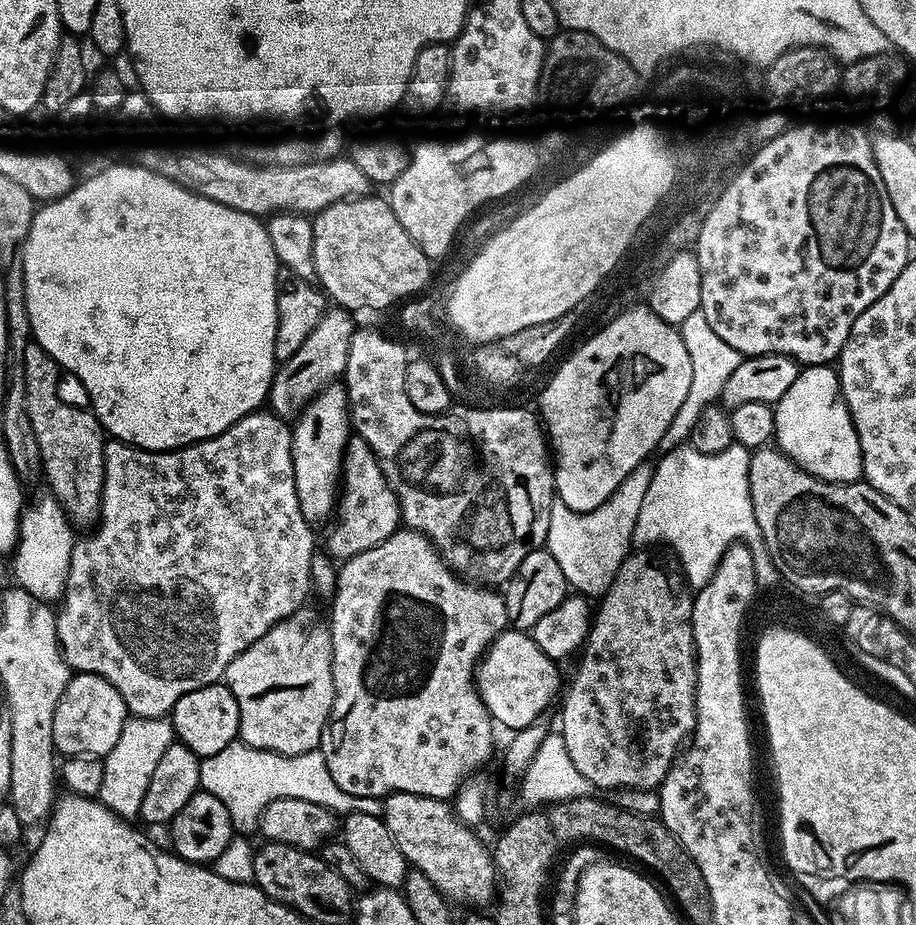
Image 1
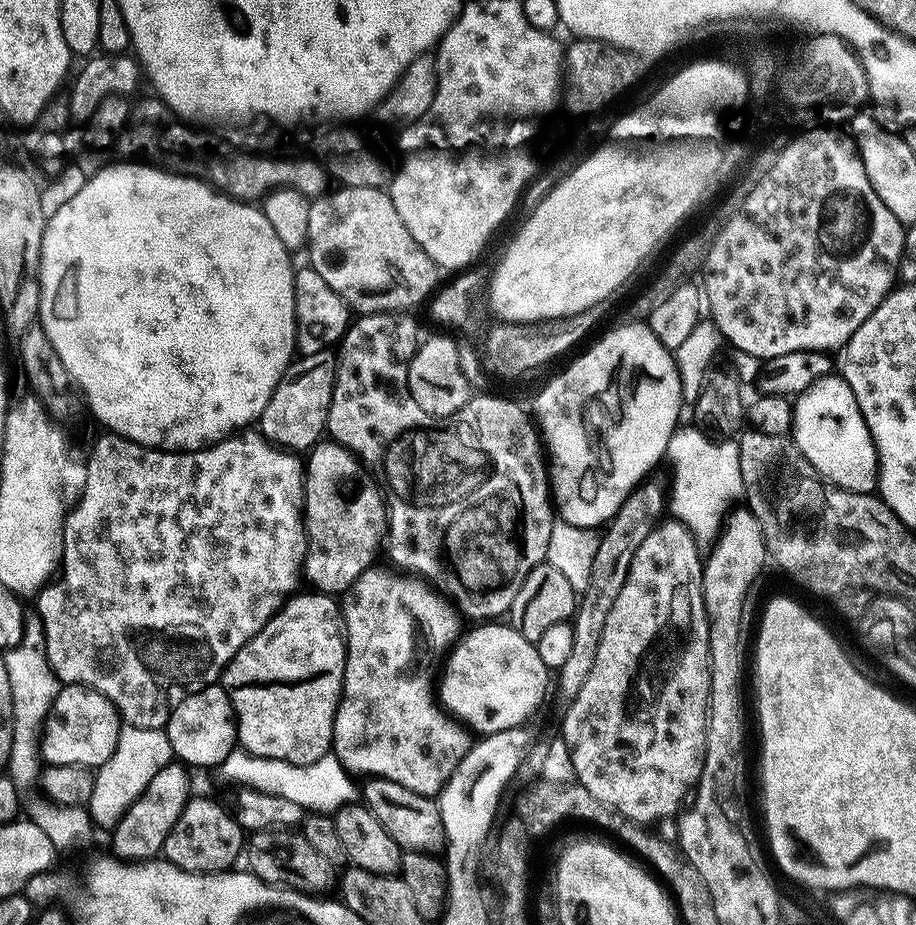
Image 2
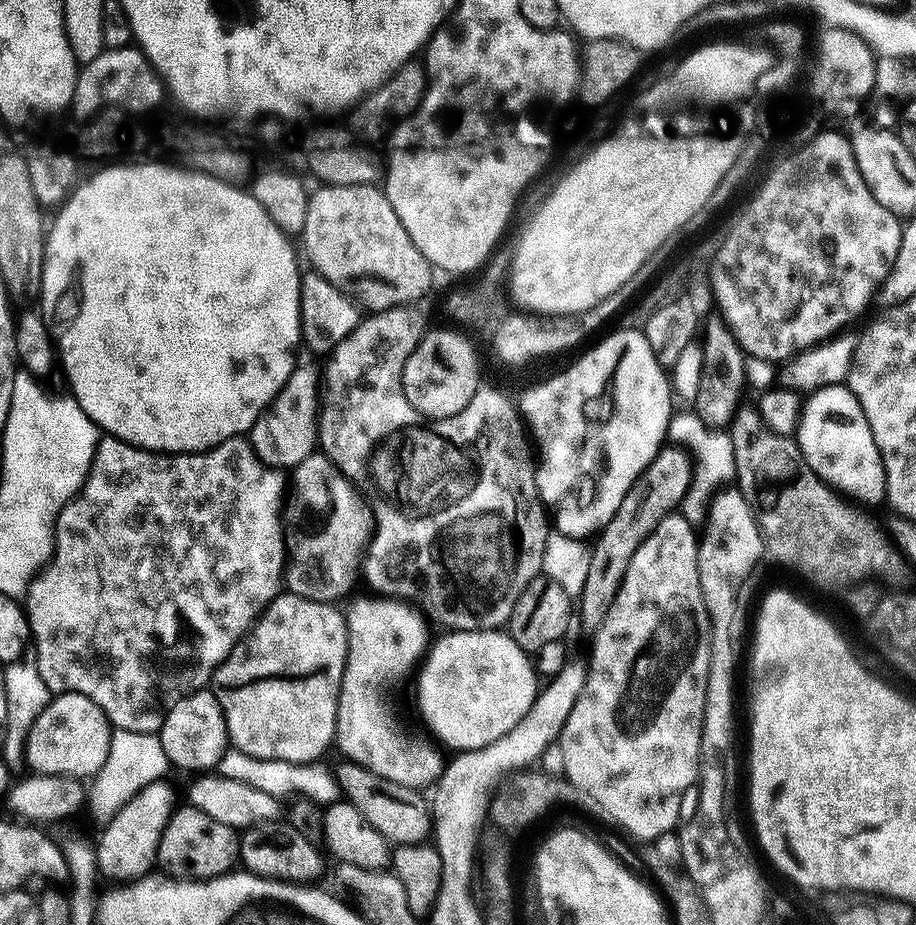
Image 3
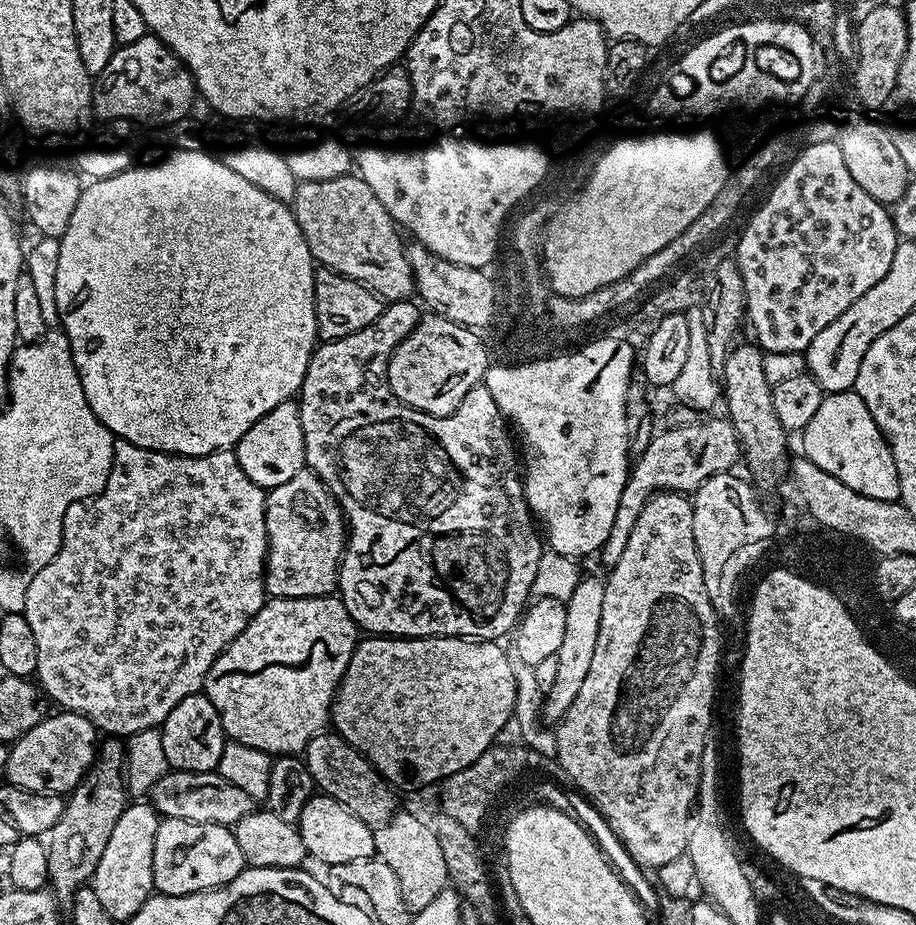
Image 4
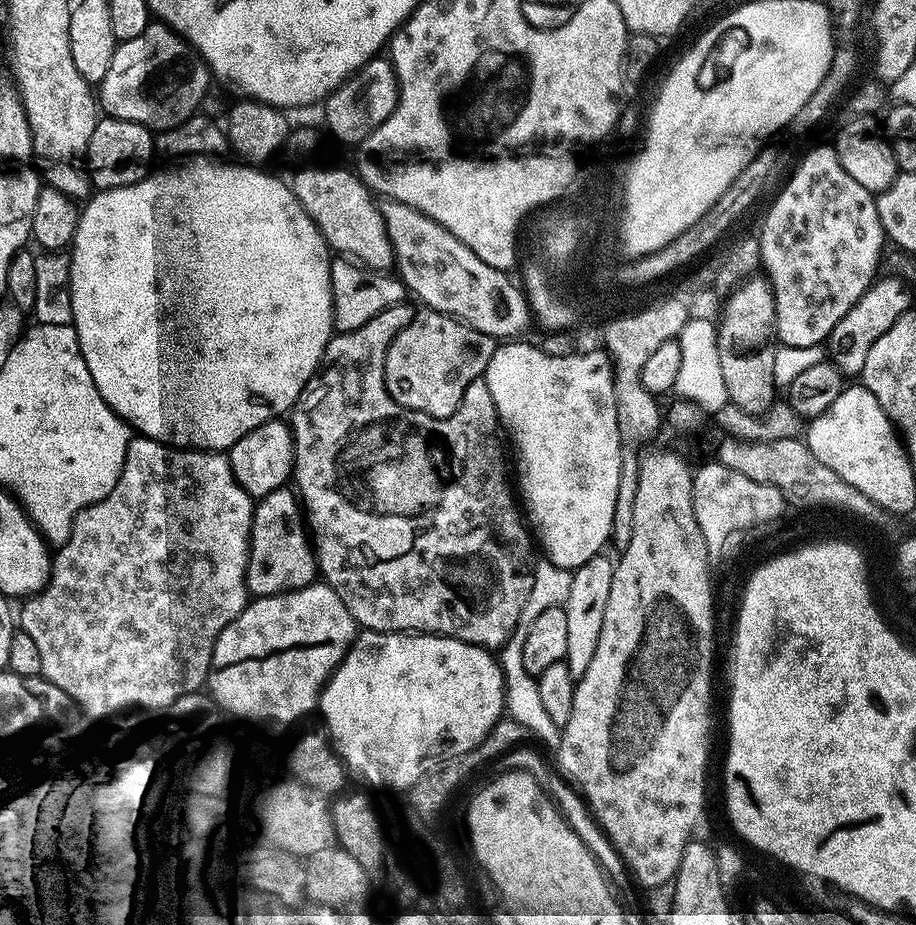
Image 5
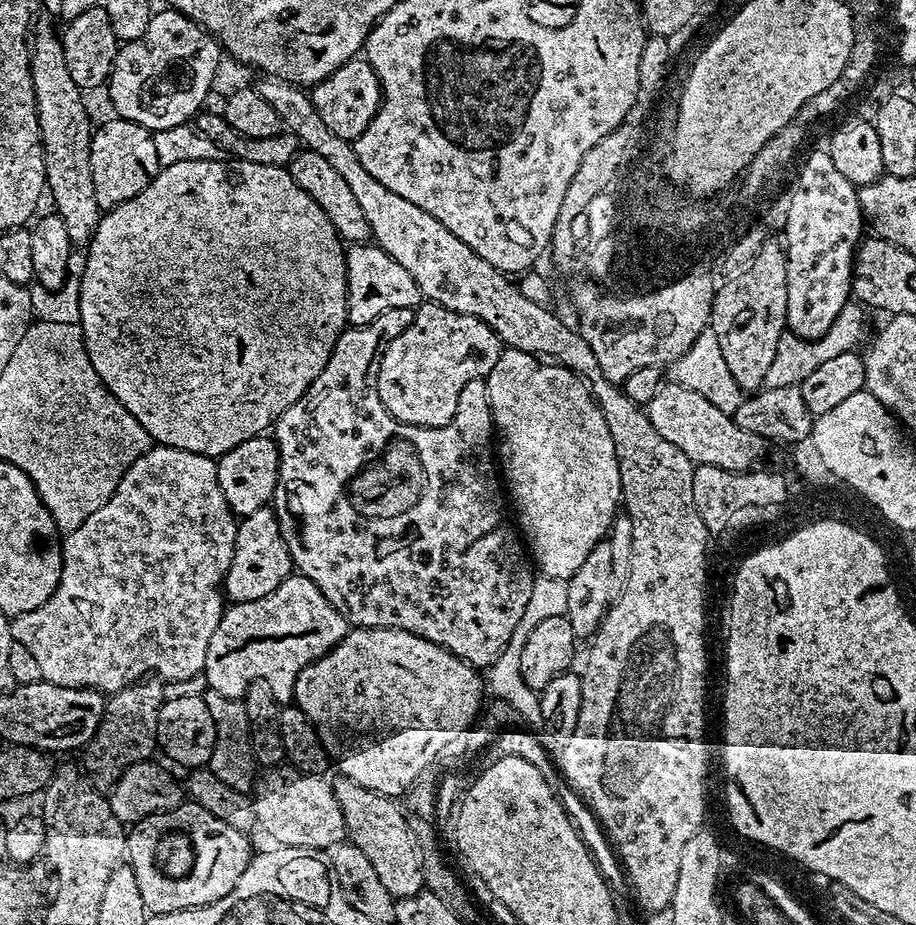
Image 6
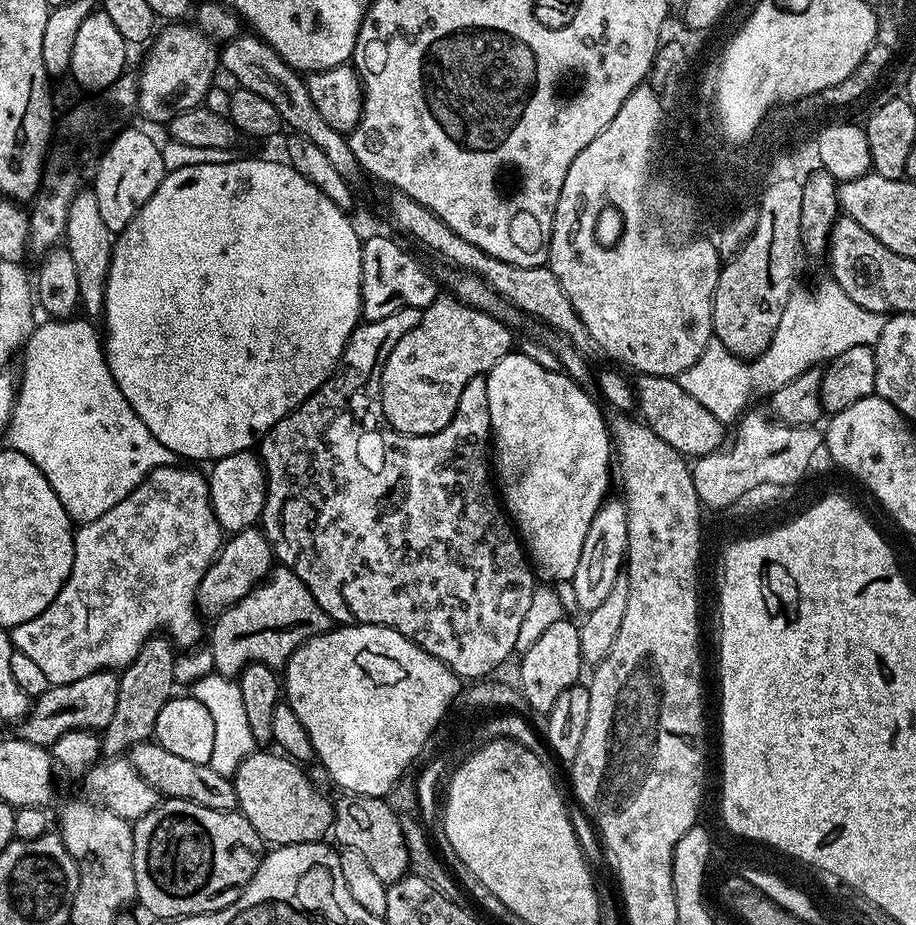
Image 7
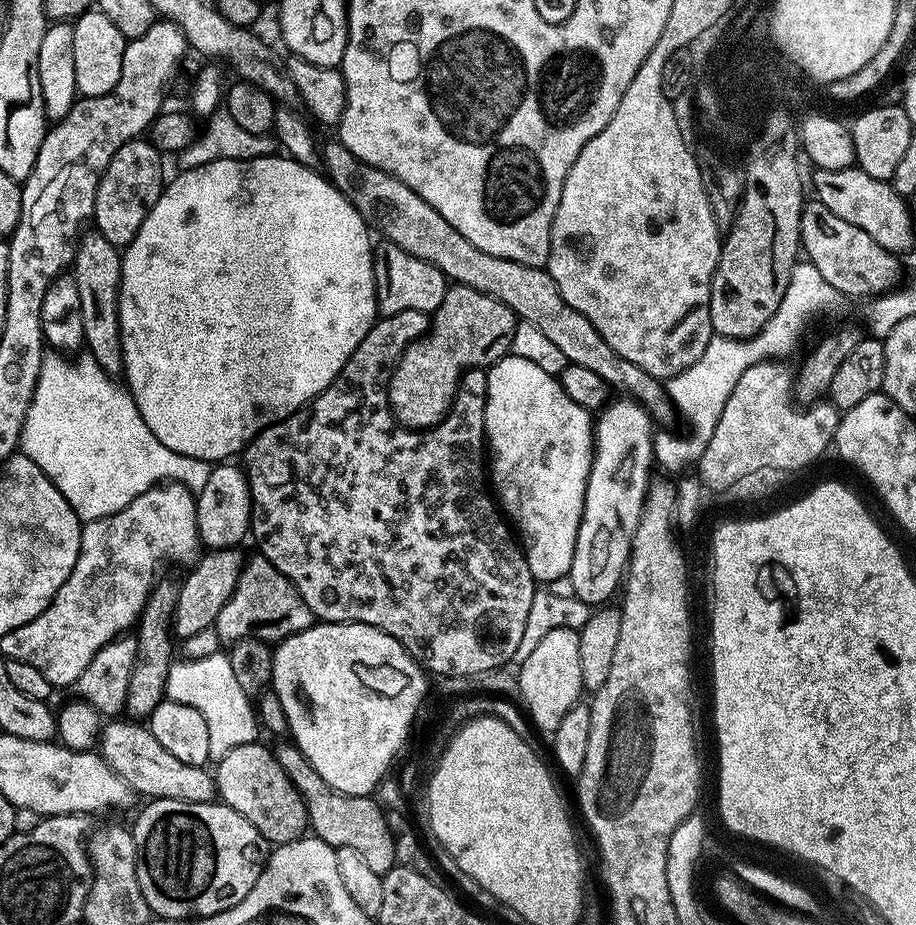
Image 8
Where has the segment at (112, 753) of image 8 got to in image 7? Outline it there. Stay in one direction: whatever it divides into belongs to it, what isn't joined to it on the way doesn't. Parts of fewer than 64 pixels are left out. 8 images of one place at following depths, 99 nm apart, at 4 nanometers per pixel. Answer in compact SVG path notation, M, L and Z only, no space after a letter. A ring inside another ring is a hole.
M155 742L133 744L130 749L130 759L134 770L138 770L138 774L142 774L142 778L146 778L146 782L150 782L150 786L154 786L154 790L160 793L161 797L194 802L210 810L237 811L236 791L232 780L218 774L210 764L199 764L190 762L186 758L178 758L178 754L170 754L170 750Z

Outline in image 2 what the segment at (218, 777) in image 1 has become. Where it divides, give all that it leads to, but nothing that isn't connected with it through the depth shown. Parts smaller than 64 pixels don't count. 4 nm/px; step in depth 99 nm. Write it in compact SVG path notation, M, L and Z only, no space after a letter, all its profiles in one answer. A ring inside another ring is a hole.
M235 748L220 765L220 771L230 781L242 784L241 787L289 798L290 802L311 813L333 815L345 805L357 803L362 796L359 787L356 788L352 782L353 777L345 771L332 752L323 755L317 762L292 764L280 759L262 759L243 749Z

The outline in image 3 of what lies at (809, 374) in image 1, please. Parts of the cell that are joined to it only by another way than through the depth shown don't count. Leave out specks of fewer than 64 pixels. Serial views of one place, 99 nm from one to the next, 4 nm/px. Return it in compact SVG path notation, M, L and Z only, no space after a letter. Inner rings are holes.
M831 384L811 393L805 401L800 428L794 439L808 465L837 493L853 501L861 500L864 504L885 503L888 491L884 463L874 442L874 434L870 434L870 422L866 422L858 398L854 398L847 386Z

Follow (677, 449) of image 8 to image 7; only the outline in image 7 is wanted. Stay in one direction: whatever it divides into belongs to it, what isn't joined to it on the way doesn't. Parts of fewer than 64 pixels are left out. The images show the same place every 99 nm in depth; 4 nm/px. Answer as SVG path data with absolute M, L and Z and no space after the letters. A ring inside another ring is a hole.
M825 278L817 288L797 286L786 302L786 310L782 310L782 318L778 322L778 330L774 330L770 346L766 346L761 356L735 356L722 346L720 340L713 338L706 350L702 350L704 360L698 358L700 364L694 362L694 366L689 367L692 372L686 369L688 376L680 373L684 377L682 390L686 390L686 394L695 401L702 402L702 406L706 406L706 410L710 410L721 424L731 425L742 415L736 408L743 413L748 406L744 396L751 401L758 396L767 397L804 371L823 365L838 354L846 354L850 346L875 346L884 329L885 319L885 313L858 306L858 302L854 302L854 298L850 298L850 294L846 294L846 290L831 278Z

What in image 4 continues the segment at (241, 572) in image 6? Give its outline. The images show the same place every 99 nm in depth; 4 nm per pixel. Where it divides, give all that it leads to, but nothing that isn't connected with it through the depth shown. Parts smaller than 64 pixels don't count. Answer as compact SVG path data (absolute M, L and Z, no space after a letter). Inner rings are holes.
M311 470L294 474L290 482L282 482L282 486L267 493L264 513L268 535L265 593L277 600L333 595L338 588L340 559L346 547L346 517L320 477Z

